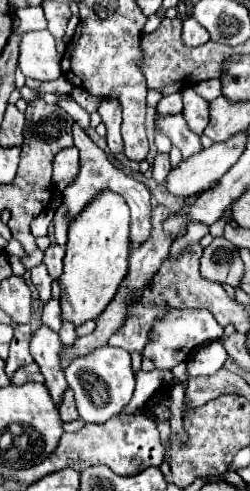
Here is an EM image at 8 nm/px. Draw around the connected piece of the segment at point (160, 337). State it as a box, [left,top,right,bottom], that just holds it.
[142,309,224,369]

